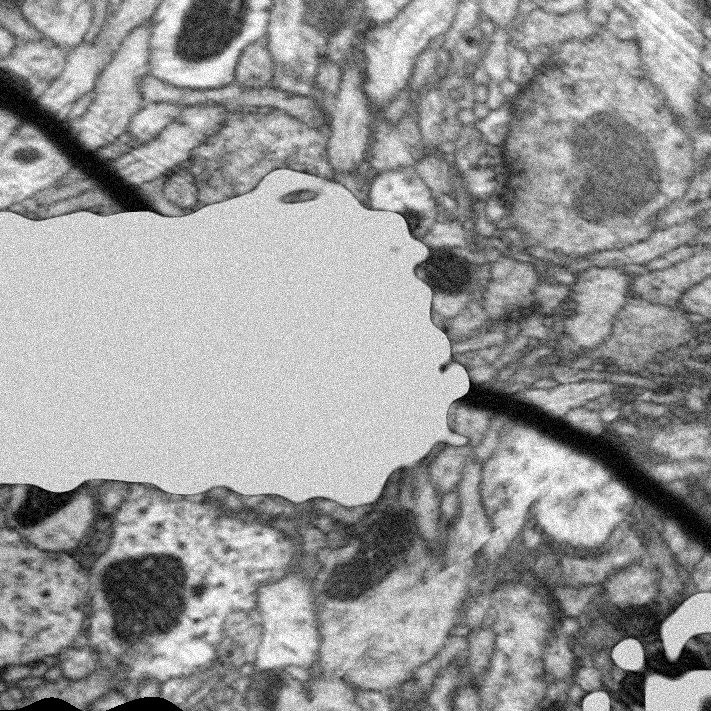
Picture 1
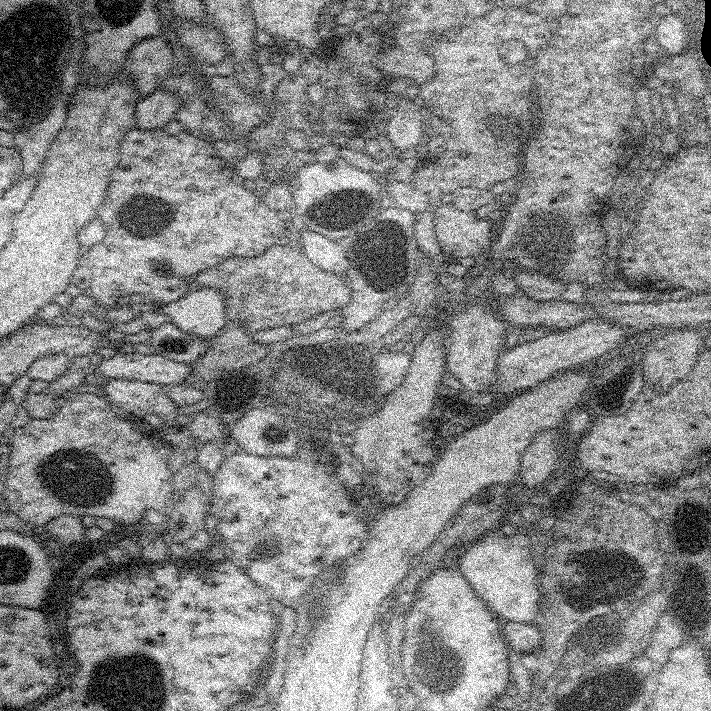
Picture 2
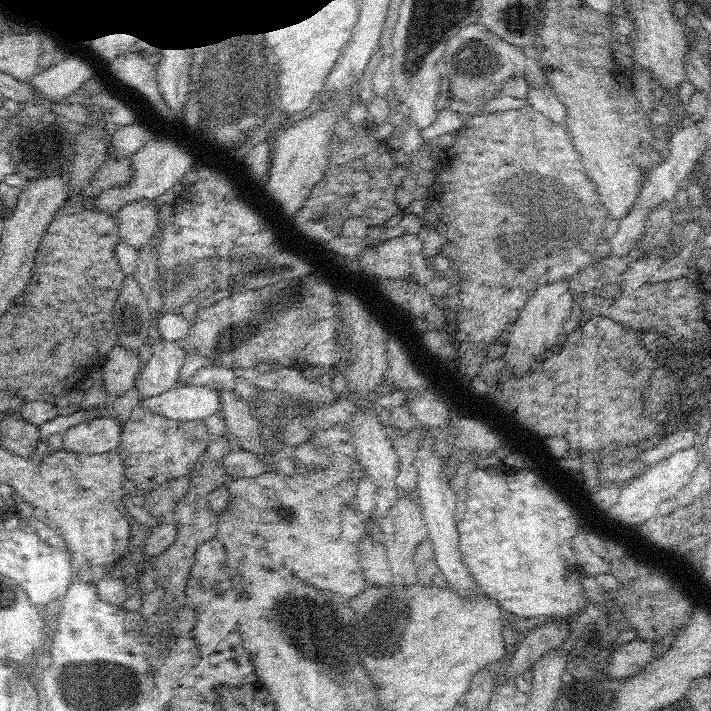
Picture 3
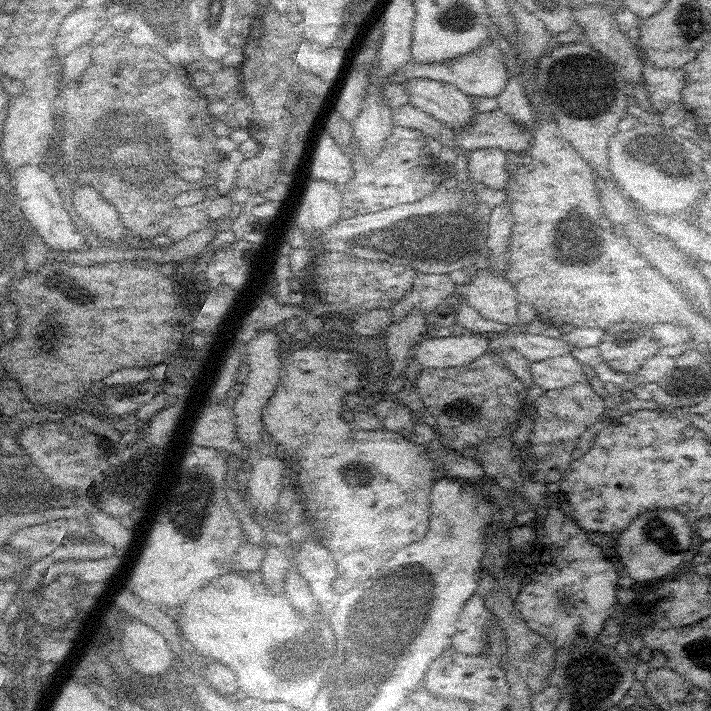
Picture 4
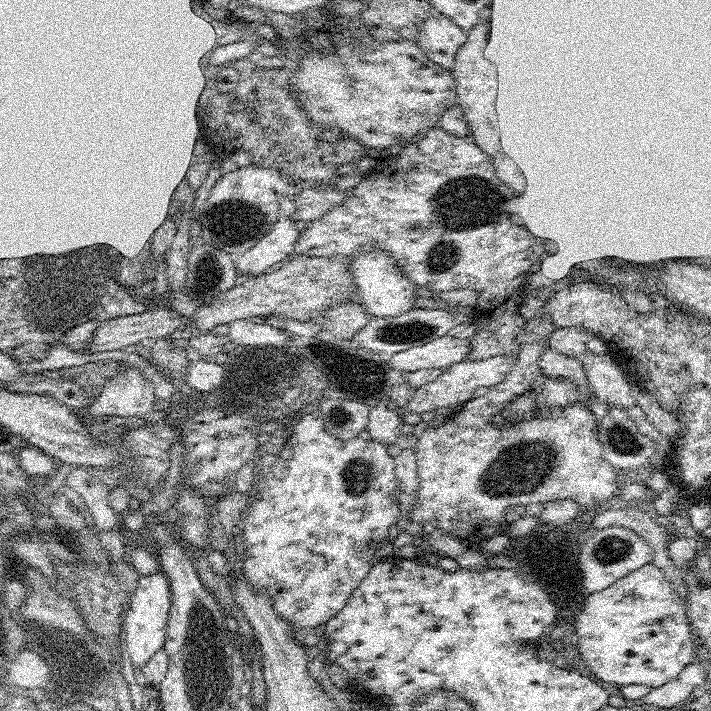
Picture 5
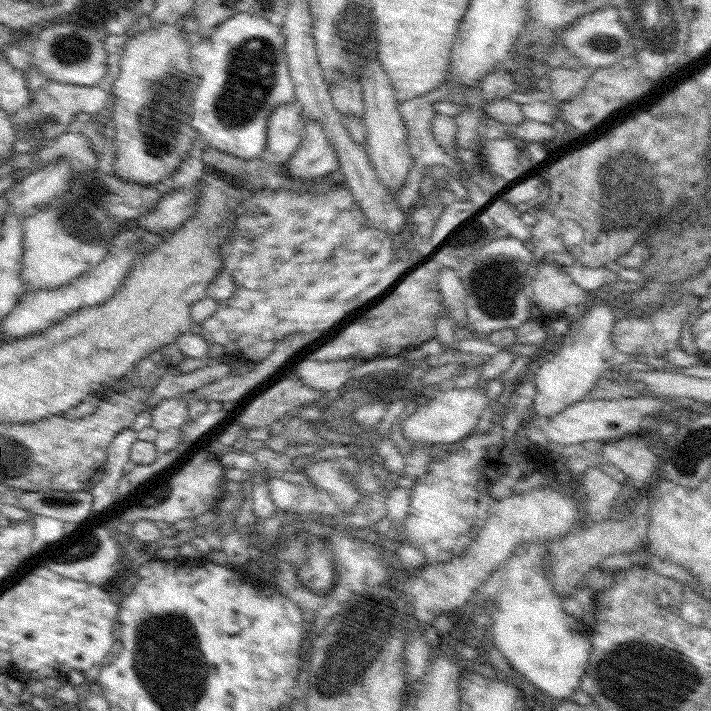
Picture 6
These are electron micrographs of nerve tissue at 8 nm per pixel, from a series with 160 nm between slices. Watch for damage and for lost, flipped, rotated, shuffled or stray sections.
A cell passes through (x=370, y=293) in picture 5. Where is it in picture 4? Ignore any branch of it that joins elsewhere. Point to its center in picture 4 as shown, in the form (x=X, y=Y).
(x=458, y=351)

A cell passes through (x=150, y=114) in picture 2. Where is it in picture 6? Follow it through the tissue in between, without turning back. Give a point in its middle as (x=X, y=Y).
(x=316, y=157)

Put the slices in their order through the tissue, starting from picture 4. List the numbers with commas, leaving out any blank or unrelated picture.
4, 3, 1, 6, 2, 5

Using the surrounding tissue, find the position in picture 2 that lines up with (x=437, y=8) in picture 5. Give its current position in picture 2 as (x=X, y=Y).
(x=151, y=14)

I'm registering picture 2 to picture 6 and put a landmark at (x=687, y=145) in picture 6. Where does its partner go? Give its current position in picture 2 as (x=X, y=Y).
(x=557, y=79)

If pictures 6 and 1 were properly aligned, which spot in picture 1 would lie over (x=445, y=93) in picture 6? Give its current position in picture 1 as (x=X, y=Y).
(x=413, y=25)

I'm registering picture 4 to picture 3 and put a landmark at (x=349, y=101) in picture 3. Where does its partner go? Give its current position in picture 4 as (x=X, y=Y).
(x=284, y=10)

